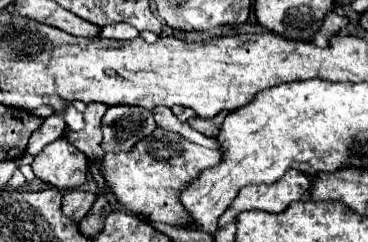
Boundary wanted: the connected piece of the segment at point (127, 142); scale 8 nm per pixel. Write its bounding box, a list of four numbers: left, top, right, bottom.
[101,105,157,153]

